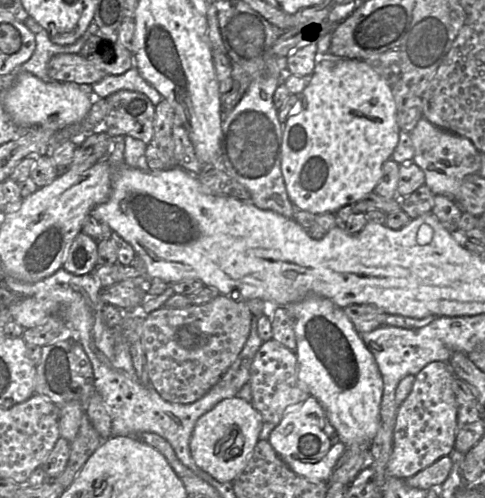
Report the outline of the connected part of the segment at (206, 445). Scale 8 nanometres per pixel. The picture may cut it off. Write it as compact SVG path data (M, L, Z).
M236 396L220 401L196 422L190 450L195 463L219 482L233 482L247 466L264 421L253 405Z

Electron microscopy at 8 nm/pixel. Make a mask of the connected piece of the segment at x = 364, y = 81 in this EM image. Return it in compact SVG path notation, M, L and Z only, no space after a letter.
M330 53L321 56L309 81L301 92L301 110L288 117L283 126L281 144L281 171L291 202L299 209L311 213L336 213L340 208L354 204L373 192L382 177L382 166L392 157L399 141L400 127L397 123L397 109L391 85L389 85L369 64L363 60L340 58Z

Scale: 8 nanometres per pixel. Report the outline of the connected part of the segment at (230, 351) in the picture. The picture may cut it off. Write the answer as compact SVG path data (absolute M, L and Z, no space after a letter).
M218 295L208 303L185 308L162 307L149 313L143 323L141 342L147 357L150 383L172 403L193 403L202 398L224 375L244 348L250 335L253 314L239 296Z

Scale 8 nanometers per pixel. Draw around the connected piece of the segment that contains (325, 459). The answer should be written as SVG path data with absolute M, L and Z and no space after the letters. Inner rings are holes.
M313 396L287 412L272 430L268 441L294 473L309 481L327 482L334 466L347 449L330 423L325 409Z

